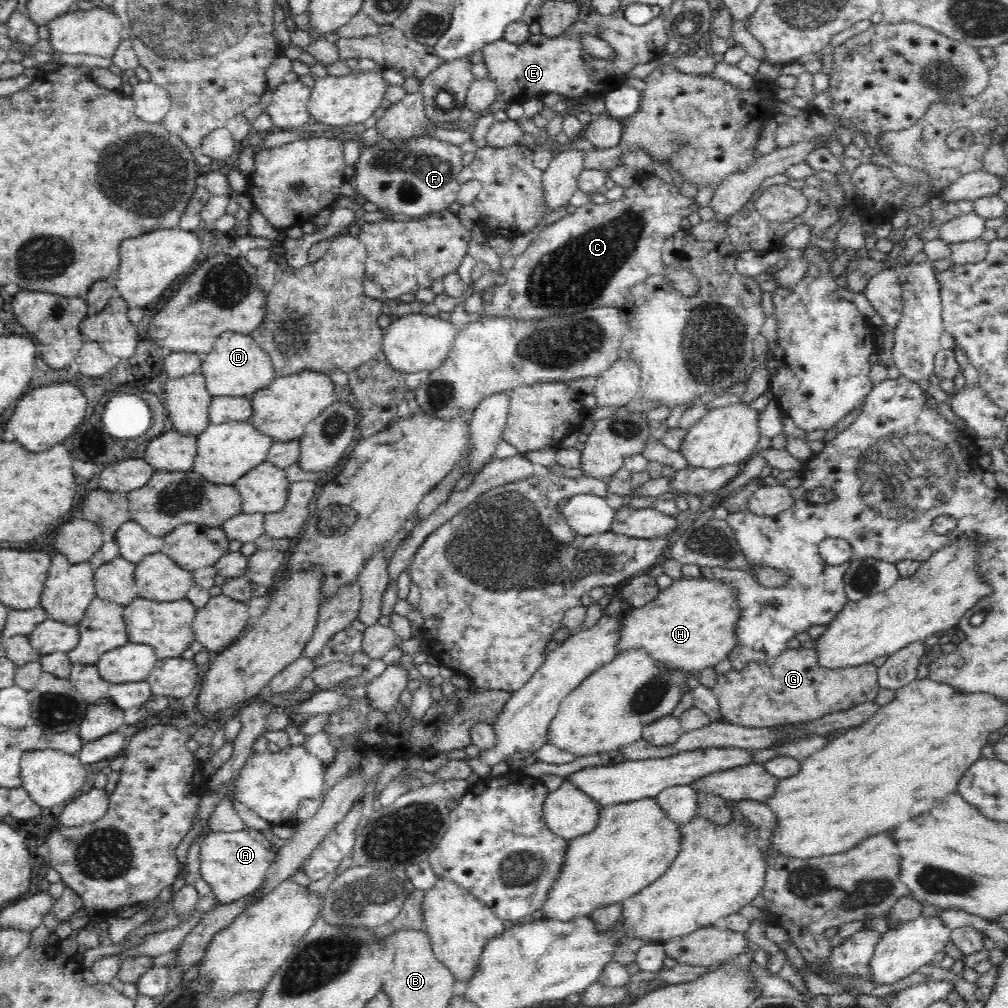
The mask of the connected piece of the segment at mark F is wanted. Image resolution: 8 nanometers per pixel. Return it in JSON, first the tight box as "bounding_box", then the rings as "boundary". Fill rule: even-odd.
{"bounding_box":[351,134,463,217],"boundary":[[[425,134],[410,139],[380,139],[373,147],[361,148],[351,182],[359,194],[380,209],[411,217],[439,213],[456,202],[463,154],[459,145]]]}

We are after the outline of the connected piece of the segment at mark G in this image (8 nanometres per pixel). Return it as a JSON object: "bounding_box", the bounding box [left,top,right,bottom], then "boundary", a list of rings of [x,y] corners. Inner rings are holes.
{"bounding_box":[713,648,878,728],"boundary":[[[815,648],[785,651],[762,662],[752,662],[740,672],[727,671],[717,676],[713,686],[725,721],[746,728],[774,728],[777,726],[806,724],[834,712],[850,710],[860,703],[876,698],[878,667],[872,662],[848,668],[822,668],[818,666]]]}

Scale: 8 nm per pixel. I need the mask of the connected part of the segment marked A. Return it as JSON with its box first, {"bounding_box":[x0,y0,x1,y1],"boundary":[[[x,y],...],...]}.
{"bounding_box":[199,828,275,904],"boundary":[[[246,828],[238,832],[212,832],[202,840],[199,852],[201,878],[212,888],[220,904],[234,902],[256,892],[275,853],[258,831]]]}

